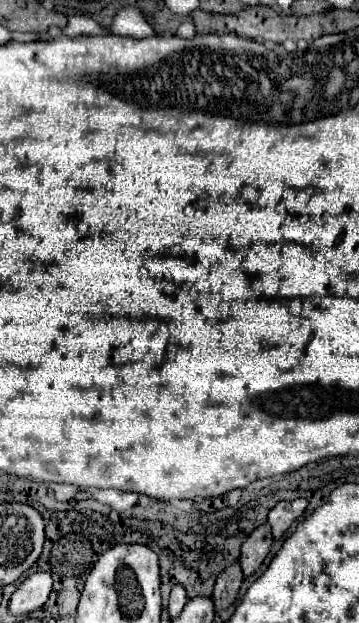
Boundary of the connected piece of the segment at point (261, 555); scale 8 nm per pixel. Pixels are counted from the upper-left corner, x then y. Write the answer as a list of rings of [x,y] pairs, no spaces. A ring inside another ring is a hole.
[[[263,524],[263,526],[255,528],[247,536],[247,540],[241,548],[241,558],[239,558],[245,576],[251,576],[263,564],[265,556],[269,554],[271,542],[273,542],[273,536],[271,536],[271,526],[269,524]]]

